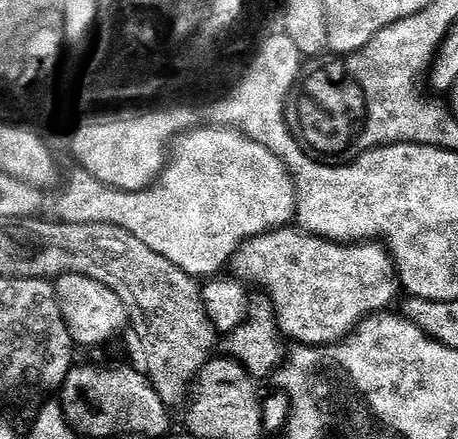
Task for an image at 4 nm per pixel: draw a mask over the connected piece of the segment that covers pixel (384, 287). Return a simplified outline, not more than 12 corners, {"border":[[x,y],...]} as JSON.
{"border":[[250,238],[233,277],[291,343],[341,342],[399,293],[382,244]]}

